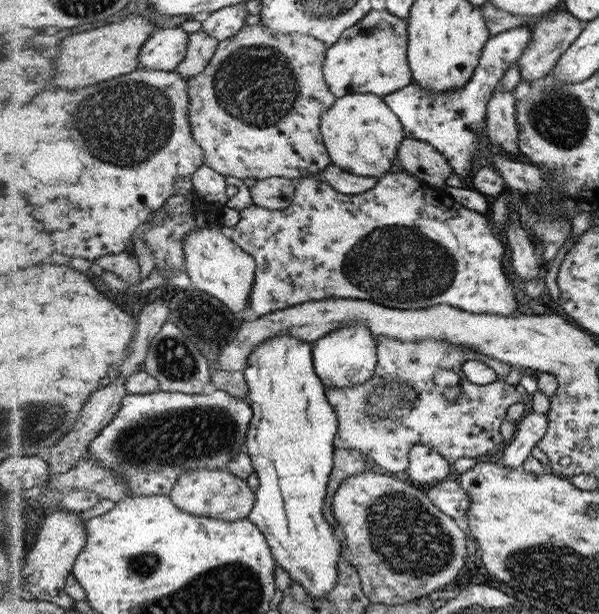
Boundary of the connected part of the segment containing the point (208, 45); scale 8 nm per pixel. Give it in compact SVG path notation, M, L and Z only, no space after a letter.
M204 29L191 34L189 43L189 56L179 65L176 72L179 72L185 80L190 81L193 76L199 76L205 72L213 57L219 52L221 40L215 36L209 36Z

